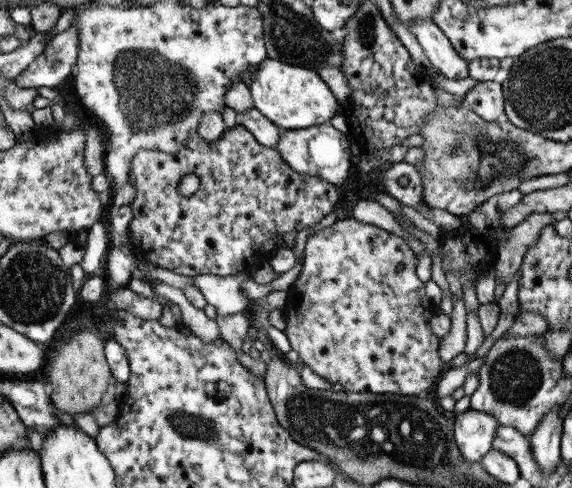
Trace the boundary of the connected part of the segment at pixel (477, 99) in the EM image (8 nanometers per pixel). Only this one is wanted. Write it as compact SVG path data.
M477 81L477 85L465 94L463 102L486 121L499 120L505 115L502 92L502 83Z

